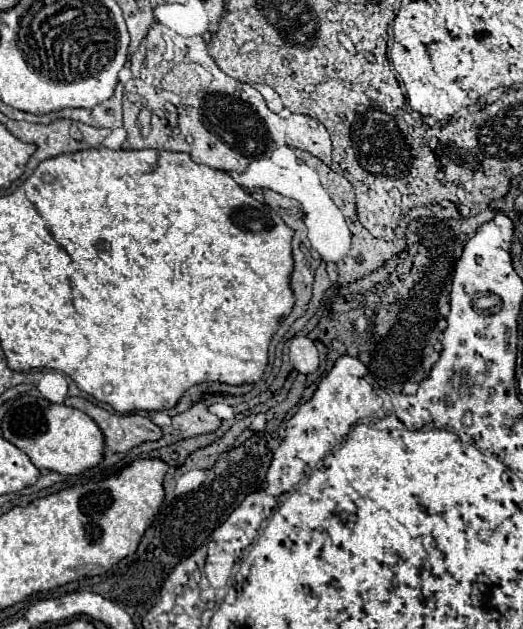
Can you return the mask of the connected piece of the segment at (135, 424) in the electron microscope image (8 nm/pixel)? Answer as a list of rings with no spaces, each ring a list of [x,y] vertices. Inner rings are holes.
[[[67,397],[65,405],[87,413],[101,427],[107,451],[111,453],[125,453],[145,441],[157,441],[163,435],[161,427],[157,427],[151,419],[137,413],[135,415],[111,413],[83,397]]]

